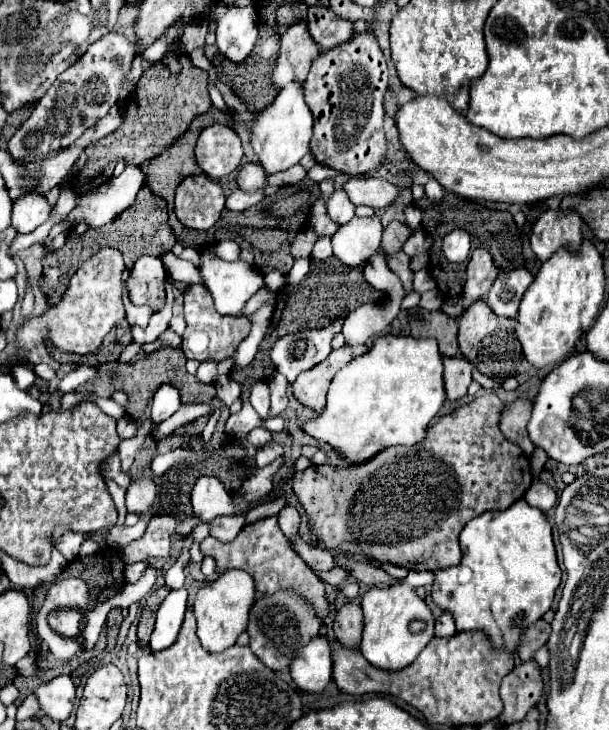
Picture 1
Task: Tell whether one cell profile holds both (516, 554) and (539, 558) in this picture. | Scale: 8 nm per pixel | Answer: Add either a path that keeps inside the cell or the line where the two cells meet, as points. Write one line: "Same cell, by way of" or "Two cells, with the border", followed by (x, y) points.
Same cell, by way of (528, 556)

